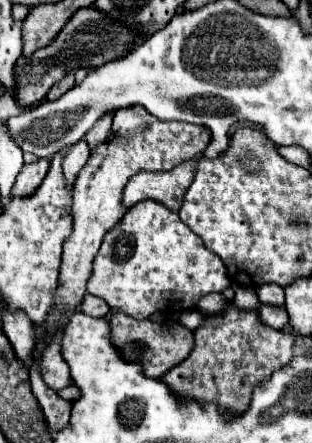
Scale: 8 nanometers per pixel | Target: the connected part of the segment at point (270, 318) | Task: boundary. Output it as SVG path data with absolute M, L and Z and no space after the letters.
M262 304L260 306L260 320L264 324L268 324L270 328L282 330L288 324L288 312L282 306L270 306L270 304Z

